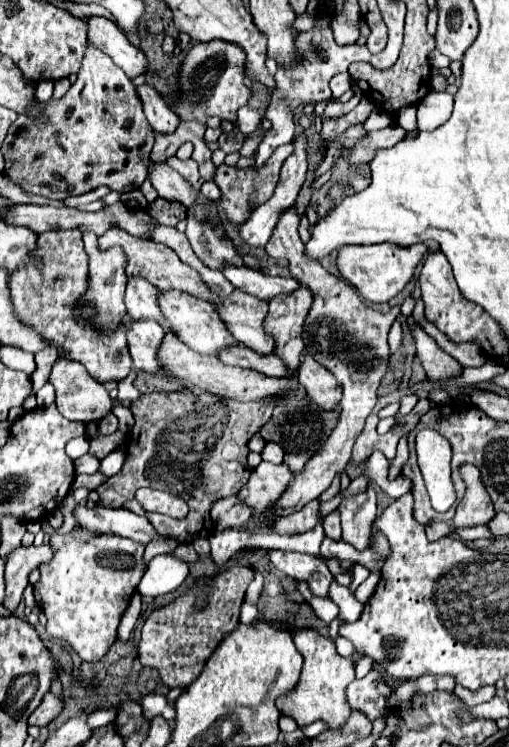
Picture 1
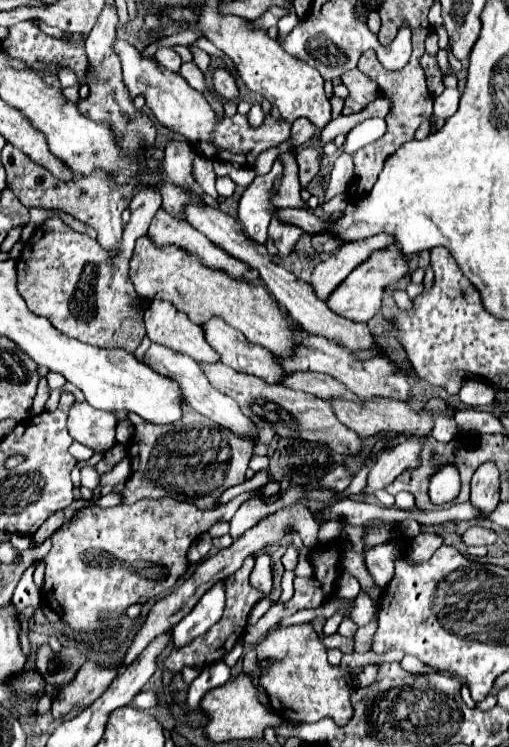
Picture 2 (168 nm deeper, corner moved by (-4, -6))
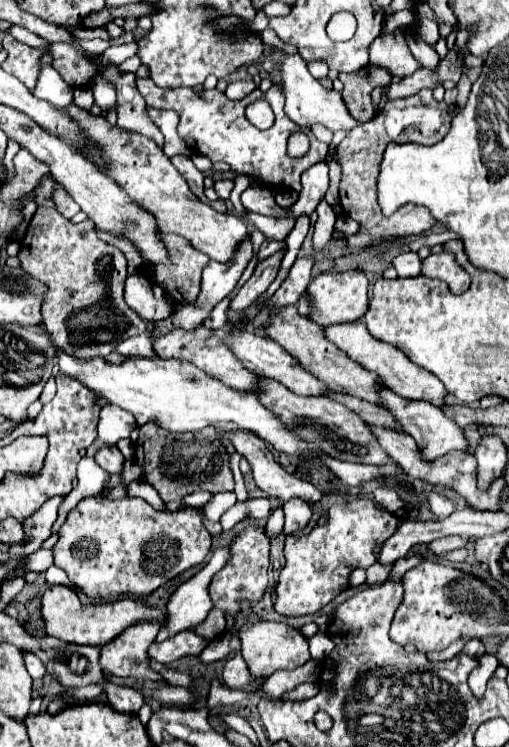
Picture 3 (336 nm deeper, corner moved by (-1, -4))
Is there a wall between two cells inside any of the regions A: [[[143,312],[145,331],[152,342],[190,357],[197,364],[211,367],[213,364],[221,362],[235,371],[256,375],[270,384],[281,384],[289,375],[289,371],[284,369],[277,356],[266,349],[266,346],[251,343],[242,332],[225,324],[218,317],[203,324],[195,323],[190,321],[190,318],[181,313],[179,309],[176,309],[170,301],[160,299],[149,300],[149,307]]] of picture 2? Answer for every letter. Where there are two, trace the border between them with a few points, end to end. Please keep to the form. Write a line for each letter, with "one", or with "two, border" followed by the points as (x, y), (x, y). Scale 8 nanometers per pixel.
A: two, border (203, 324), (205, 340), (219, 354), (221, 361)

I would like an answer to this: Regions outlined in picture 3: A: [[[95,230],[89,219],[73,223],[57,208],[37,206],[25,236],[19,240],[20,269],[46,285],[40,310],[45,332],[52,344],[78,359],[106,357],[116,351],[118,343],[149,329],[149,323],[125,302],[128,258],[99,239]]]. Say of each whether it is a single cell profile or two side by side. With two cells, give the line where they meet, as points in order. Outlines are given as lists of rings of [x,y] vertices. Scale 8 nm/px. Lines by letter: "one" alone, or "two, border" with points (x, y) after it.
A: one

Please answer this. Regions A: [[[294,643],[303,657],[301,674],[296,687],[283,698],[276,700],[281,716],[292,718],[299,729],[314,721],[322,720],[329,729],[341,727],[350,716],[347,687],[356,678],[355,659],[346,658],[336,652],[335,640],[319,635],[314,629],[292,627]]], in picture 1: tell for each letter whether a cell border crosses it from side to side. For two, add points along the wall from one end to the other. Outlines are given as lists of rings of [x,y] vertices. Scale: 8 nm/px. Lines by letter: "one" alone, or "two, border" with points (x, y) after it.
A: one

